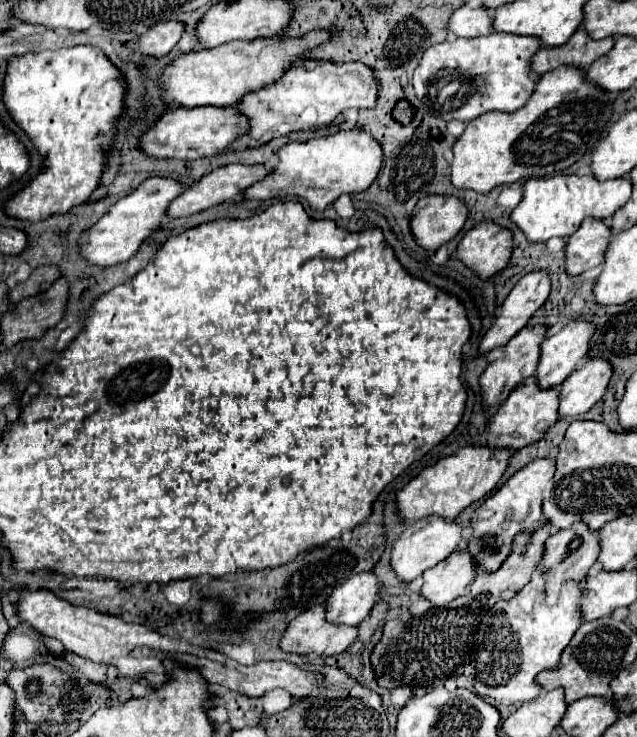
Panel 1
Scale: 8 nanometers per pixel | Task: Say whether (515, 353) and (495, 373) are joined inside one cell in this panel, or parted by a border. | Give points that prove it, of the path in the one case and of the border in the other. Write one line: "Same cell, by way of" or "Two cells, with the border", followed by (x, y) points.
Same cell, by way of (509, 366)

